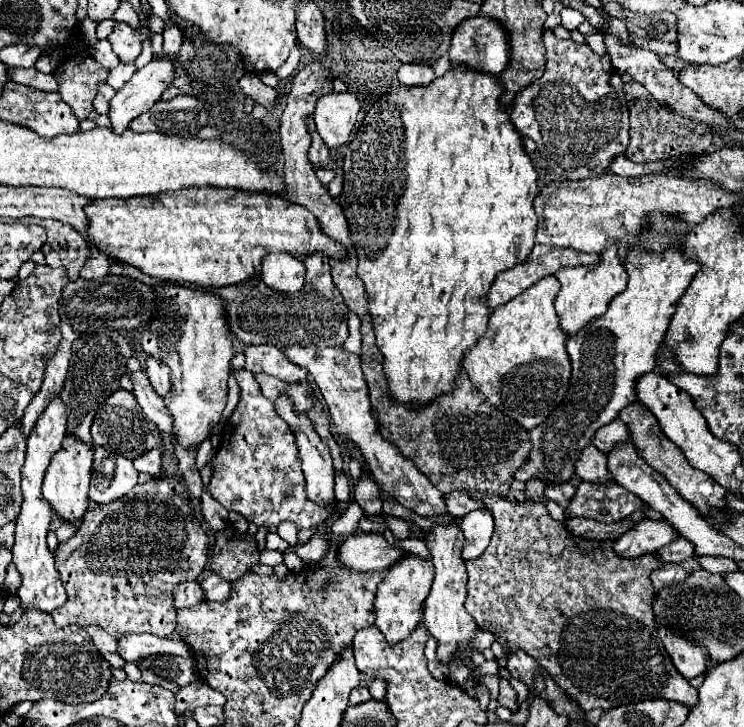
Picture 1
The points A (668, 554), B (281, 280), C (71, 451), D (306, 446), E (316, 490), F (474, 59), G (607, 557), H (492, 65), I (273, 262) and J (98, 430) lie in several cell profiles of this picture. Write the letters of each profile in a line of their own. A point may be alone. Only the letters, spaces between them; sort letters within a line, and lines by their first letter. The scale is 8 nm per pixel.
A
B I
C
D E
F H
G
J

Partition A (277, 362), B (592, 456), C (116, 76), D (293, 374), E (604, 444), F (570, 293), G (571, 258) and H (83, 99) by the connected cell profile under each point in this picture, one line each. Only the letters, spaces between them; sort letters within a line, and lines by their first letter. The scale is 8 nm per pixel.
A D
B
C
E
F
G
H

